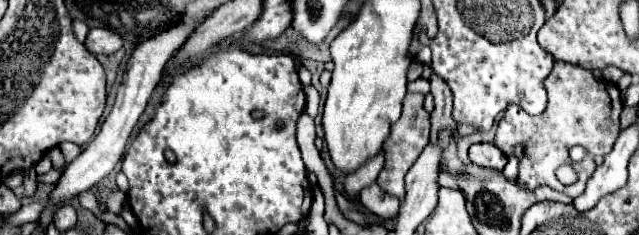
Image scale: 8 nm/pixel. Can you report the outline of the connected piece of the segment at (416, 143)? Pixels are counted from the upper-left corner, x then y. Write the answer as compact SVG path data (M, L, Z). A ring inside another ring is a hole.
M408 93L404 99L404 107L402 107L402 117L396 121L396 125L392 127L392 133L388 137L388 141L384 143L384 169L380 171L376 183L380 189L384 189L388 195L398 197L400 201L404 201L406 189L404 189L404 175L410 169L410 165L414 165L416 157L420 155L420 151L424 149L424 145L430 139L430 113L422 107L424 95L420 93Z

